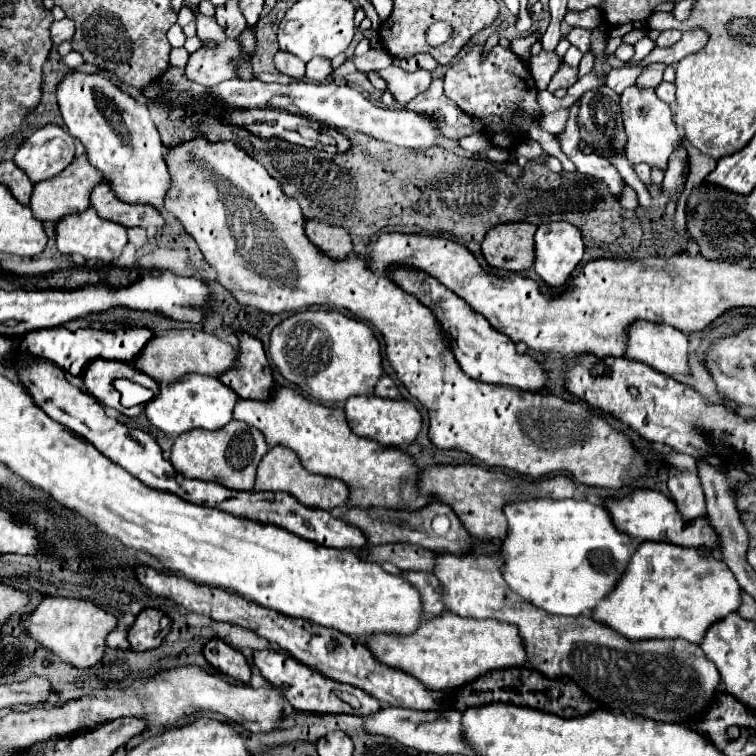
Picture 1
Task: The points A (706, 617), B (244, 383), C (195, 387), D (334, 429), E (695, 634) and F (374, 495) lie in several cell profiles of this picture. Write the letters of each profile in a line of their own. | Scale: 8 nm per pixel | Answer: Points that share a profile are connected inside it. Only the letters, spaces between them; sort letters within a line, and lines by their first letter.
A E
B
C
D F

